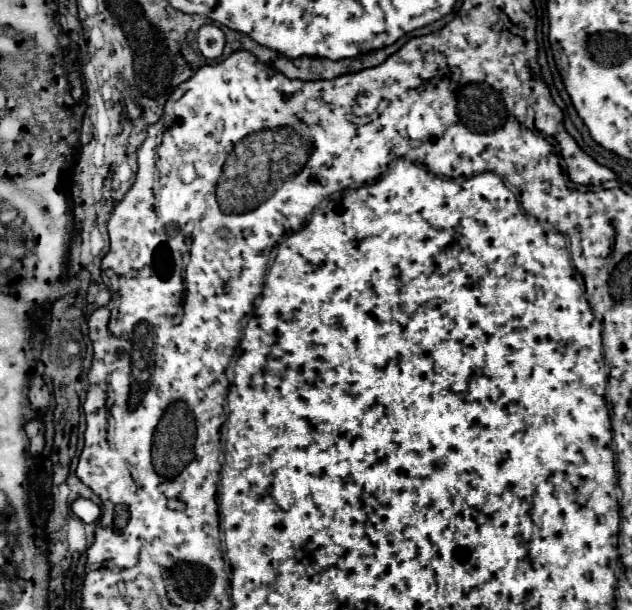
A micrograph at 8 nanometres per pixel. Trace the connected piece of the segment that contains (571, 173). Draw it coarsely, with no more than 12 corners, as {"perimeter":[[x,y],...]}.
{"perimeter":[[569,134],[555,136],[570,182],[598,186],[615,173],[586,156]]}

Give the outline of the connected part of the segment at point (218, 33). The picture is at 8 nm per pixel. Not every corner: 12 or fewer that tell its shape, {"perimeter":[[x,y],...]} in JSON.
{"perimeter":[[214,24],[198,30],[198,46],[206,58],[224,50],[224,32]]}

